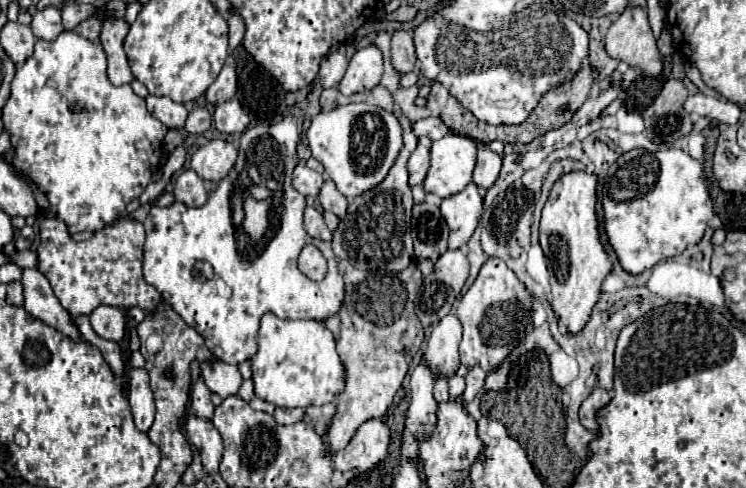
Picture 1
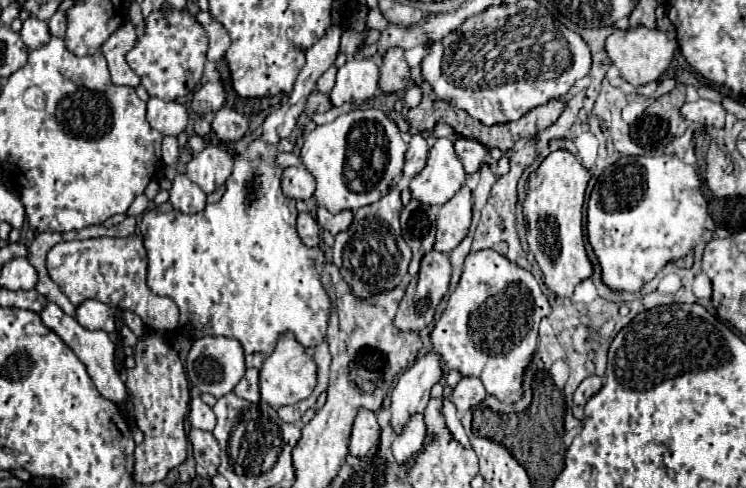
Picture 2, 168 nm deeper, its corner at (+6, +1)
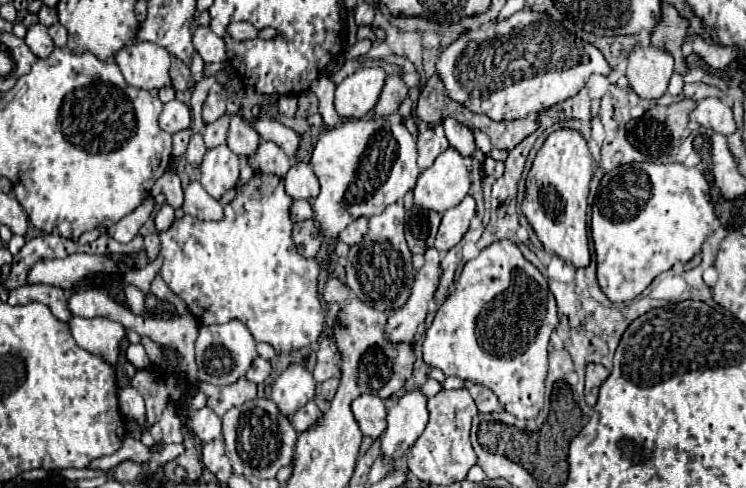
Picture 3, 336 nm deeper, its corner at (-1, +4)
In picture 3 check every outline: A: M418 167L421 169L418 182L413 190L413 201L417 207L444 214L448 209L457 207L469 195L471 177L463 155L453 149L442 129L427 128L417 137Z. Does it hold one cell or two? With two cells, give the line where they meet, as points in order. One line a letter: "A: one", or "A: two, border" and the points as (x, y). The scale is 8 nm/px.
A: two, border (450, 146), (429, 166), (421, 170)

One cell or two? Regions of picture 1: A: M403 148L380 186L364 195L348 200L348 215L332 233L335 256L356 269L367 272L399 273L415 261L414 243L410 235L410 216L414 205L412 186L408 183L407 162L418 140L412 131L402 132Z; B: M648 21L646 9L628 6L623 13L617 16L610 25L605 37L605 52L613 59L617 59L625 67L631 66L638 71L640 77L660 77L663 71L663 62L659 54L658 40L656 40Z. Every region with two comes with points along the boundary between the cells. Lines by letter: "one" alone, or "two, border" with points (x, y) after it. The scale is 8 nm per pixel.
A: one
B: one

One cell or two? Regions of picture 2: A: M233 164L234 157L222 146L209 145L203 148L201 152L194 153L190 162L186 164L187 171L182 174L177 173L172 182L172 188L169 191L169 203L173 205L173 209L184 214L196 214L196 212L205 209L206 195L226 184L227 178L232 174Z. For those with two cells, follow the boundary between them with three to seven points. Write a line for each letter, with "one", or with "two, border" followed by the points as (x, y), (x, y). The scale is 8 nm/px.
A: two, border (183, 173), (195, 183), (206, 194)

